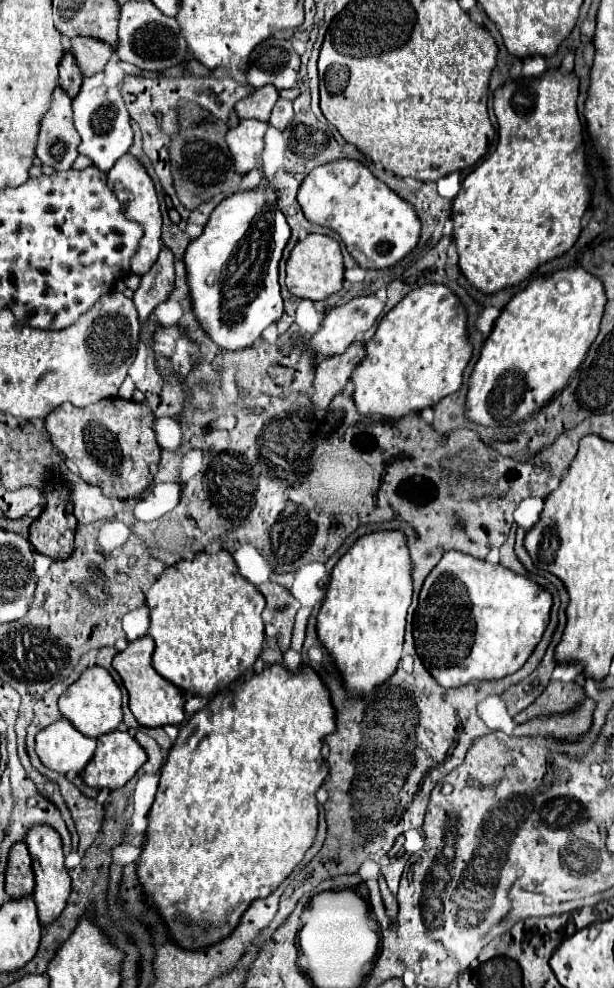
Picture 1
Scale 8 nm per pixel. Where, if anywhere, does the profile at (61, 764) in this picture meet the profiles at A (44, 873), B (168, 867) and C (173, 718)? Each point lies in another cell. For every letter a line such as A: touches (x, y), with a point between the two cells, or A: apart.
A: apart
B: apart
C: apart

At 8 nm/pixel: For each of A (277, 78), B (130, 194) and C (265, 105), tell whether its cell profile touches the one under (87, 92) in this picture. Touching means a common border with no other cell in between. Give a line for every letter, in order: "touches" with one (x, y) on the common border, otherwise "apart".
A: apart
B: touches (116, 161)
C: apart

